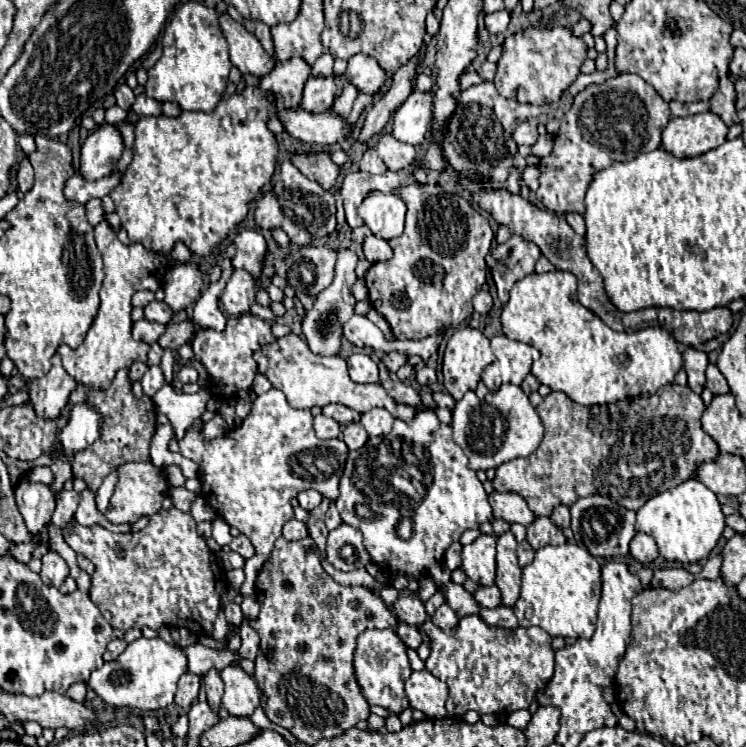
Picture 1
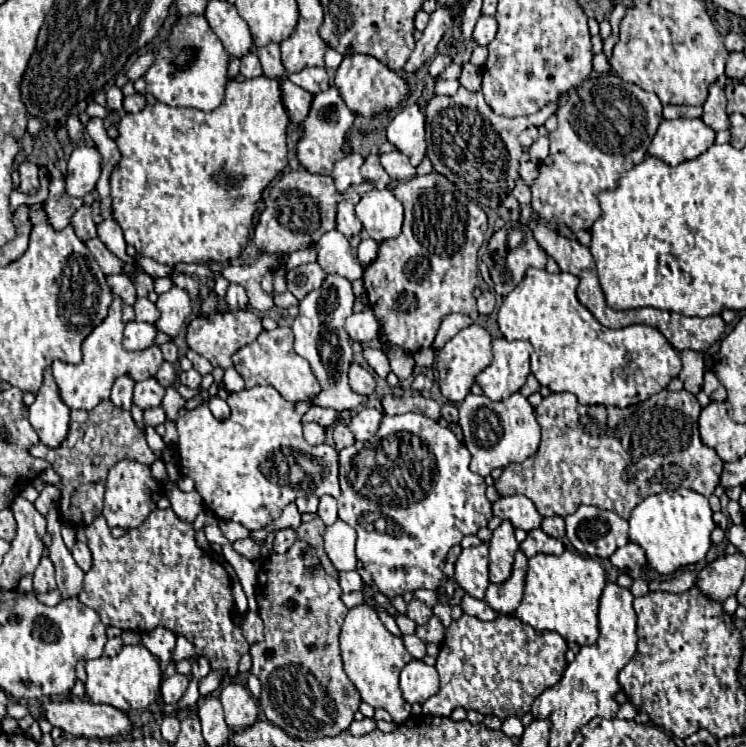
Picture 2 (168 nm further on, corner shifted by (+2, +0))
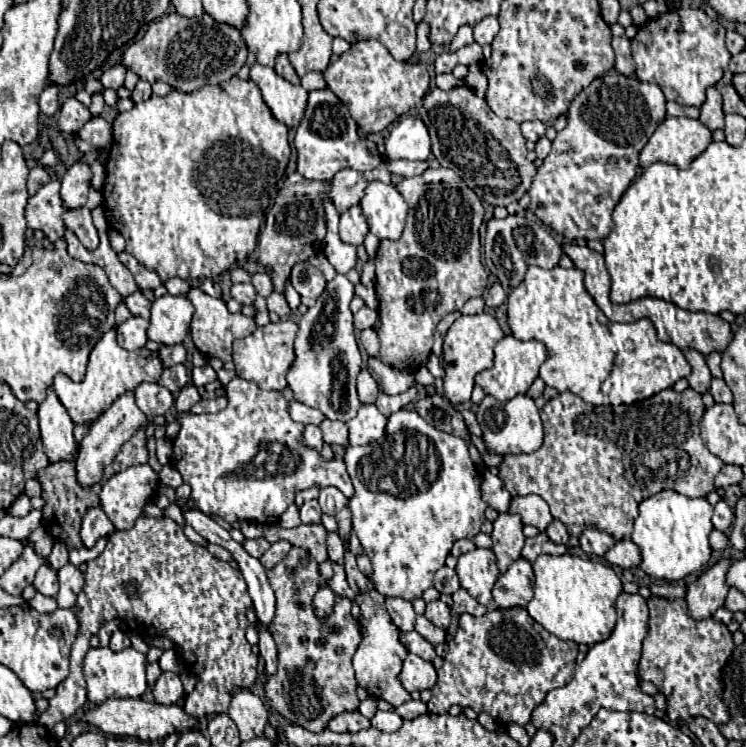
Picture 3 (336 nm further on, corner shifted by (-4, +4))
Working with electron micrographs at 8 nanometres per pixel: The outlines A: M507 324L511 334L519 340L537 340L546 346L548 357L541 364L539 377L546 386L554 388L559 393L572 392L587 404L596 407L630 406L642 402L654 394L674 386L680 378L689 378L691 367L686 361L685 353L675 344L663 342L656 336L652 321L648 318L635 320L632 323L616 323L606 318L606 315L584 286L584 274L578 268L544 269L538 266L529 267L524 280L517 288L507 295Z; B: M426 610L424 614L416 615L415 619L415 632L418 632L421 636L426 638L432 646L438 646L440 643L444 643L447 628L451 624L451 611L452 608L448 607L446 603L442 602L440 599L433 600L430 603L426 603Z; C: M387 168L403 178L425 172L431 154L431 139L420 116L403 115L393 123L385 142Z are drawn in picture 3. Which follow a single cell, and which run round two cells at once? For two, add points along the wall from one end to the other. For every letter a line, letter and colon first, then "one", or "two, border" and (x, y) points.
A: one
B: two, border (423, 614), (435, 625), (446, 629)
C: two, border (386, 160), (403, 158), (426, 161)

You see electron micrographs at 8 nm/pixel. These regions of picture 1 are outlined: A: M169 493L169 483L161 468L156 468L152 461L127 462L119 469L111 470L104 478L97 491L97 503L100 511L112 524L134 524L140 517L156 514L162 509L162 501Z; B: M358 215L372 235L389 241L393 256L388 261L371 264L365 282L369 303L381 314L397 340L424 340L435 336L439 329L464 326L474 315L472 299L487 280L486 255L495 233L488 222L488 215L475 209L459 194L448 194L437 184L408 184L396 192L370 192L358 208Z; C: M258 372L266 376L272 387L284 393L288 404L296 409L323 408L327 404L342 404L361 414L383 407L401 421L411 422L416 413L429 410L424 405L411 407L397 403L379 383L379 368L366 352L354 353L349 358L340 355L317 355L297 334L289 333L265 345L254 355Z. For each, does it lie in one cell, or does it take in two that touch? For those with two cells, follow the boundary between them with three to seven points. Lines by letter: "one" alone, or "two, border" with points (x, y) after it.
A: two, border (119, 469), (115, 488), (106, 505), (106, 513)
B: two, border (396, 191), (406, 206), (404, 229), (399, 236), (388, 240)
C: two, border (347, 360), (347, 372), (351, 379), (360, 383), (378, 383)

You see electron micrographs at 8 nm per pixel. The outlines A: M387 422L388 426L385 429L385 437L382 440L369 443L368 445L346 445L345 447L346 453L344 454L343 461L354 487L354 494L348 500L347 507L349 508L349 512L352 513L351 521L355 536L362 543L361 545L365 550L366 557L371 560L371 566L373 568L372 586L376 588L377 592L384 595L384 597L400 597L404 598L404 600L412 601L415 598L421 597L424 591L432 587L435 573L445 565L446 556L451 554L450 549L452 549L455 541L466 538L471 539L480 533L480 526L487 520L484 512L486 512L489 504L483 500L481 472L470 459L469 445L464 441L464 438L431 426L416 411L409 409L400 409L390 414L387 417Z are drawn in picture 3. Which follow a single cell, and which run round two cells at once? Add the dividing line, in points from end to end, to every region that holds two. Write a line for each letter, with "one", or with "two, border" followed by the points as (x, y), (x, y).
A: one

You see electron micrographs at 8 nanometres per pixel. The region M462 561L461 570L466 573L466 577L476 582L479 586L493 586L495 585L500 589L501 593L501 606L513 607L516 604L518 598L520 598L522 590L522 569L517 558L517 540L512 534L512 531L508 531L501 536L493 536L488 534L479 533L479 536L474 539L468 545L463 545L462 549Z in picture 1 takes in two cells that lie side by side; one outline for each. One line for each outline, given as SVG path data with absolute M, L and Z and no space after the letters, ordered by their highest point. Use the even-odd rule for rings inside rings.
M508 531L497 536L495 586L500 589L501 606L513 607L522 590L522 569L517 558L517 540Z
M479 533L468 545L463 545L461 570L479 586L493 586L496 578L497 536Z

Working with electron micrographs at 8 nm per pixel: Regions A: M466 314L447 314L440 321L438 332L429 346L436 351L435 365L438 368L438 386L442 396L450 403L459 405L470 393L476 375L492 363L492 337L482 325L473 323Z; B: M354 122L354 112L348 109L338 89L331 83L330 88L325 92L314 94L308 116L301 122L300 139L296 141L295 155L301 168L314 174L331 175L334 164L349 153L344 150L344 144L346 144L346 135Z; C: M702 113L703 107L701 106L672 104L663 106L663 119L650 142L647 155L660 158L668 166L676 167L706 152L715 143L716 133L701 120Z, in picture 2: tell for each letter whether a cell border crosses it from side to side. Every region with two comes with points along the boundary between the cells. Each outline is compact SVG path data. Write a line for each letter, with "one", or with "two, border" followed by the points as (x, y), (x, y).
A: two, border (472, 323), (450, 337), (436, 352)
B: one
C: two, border (700, 118), (675, 117), (663, 119)

